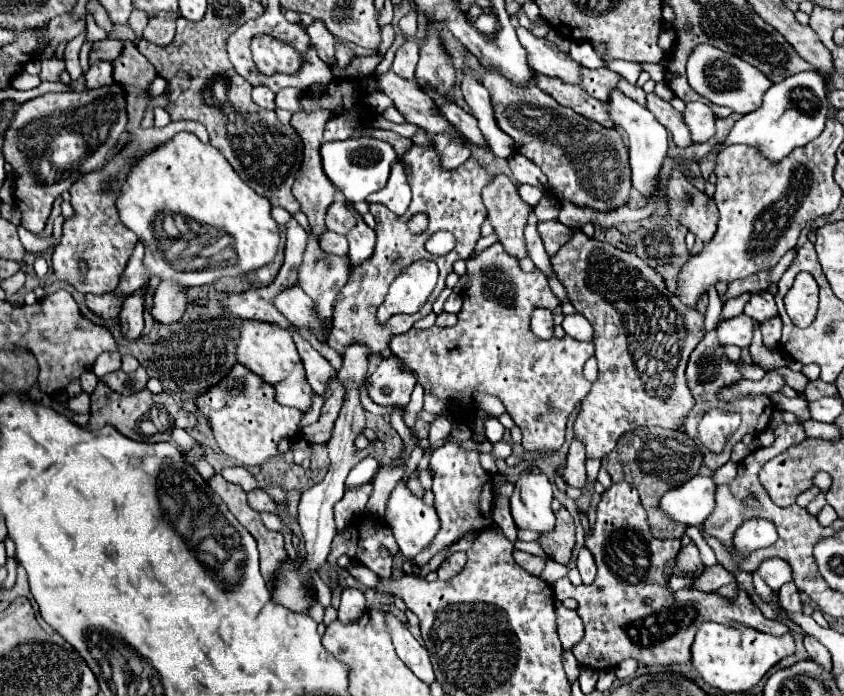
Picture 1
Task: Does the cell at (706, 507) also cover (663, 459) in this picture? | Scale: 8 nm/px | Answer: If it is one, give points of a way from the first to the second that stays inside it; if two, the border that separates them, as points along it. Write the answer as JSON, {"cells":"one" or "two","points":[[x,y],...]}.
{"cells":"two","points":[[661,498],[670,489],[678,488],[685,484],[686,481],[698,476]]}

